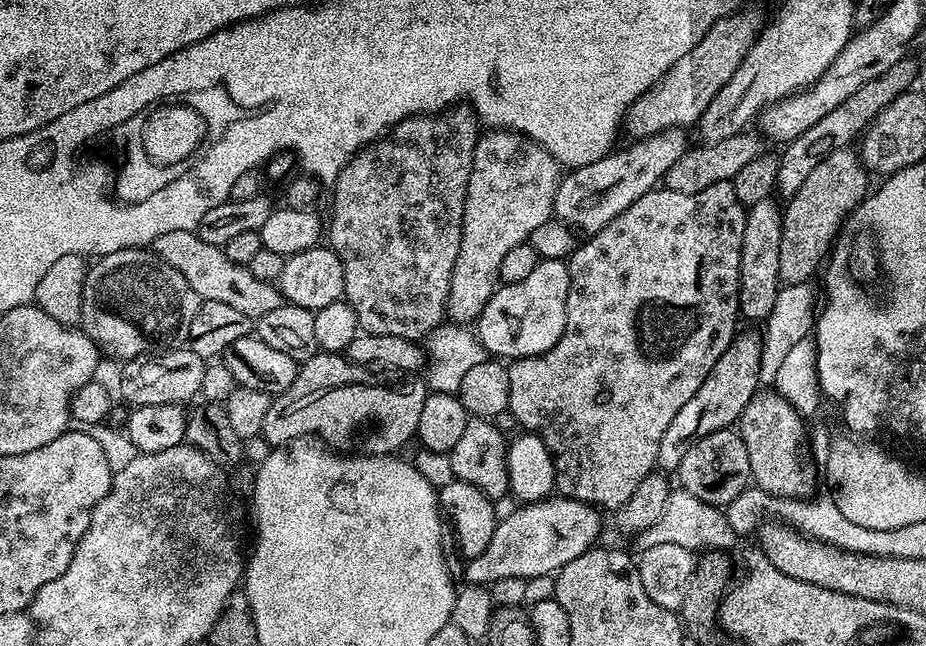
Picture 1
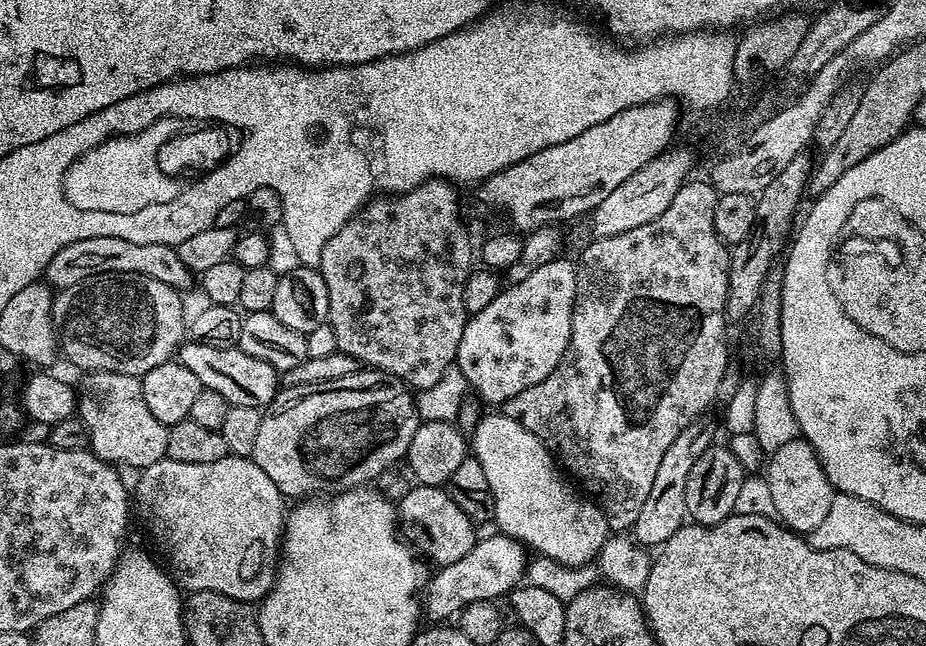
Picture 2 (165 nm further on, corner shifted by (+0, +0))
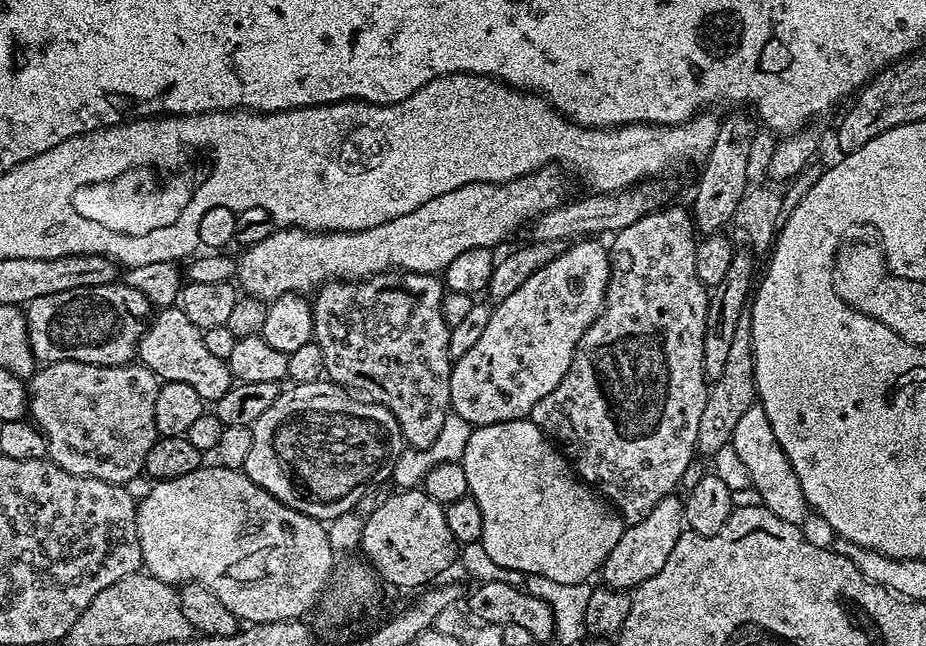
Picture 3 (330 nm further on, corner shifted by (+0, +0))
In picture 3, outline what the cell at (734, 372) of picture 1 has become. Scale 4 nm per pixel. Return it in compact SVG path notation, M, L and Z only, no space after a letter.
M673 494L662 498L646 514L646 518L637 524L627 525L618 538L618 546L610 550L610 554L604 559L602 569L603 583L612 590L635 590L646 578L654 578L658 570L670 558L670 550L674 550L674 542L678 542L680 535L686 530L684 523L684 500L679 495Z

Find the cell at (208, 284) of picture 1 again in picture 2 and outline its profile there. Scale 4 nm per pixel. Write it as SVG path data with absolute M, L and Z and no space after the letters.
M82 238L82 242L70 242L70 246L62 246L54 258L50 258L47 268L43 272L43 279L53 289L71 288L79 284L85 276L97 276L103 272L121 272L122 274L142 274L150 278L158 278L158 282L166 282L177 290L193 287L194 276L188 267L178 258L175 247L171 244L139 244L138 242L126 242L126 238Z

